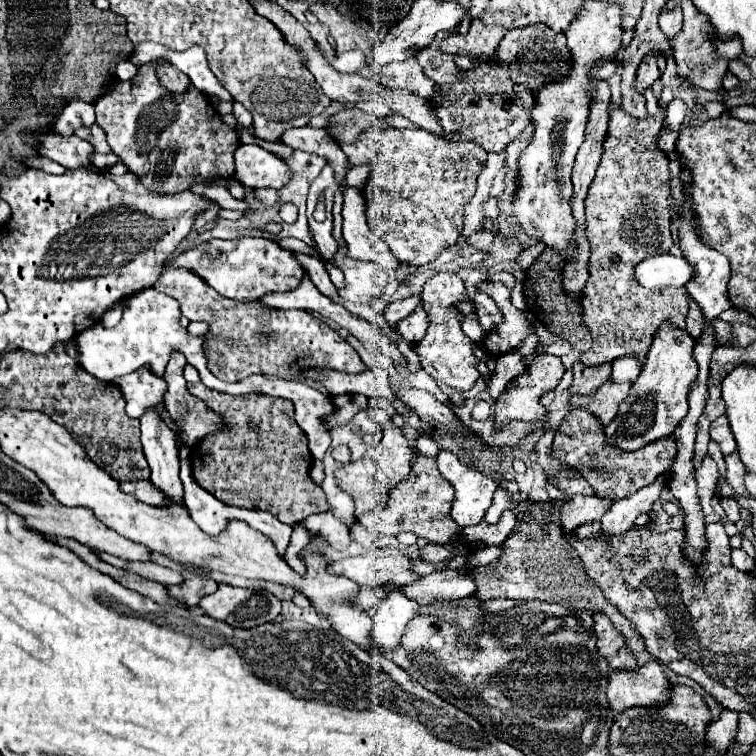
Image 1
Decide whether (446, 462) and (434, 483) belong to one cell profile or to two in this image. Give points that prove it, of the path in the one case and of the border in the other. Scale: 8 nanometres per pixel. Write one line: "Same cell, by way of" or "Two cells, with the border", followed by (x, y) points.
Two cells, with the border (436, 458), (436, 466), (439, 473), (449, 481), (454, 489), (450, 516), (454, 519), (454, 524), (457, 524), (458, 528), (462, 529)

